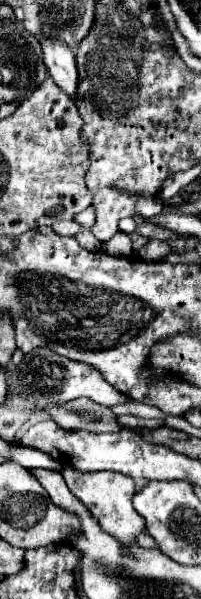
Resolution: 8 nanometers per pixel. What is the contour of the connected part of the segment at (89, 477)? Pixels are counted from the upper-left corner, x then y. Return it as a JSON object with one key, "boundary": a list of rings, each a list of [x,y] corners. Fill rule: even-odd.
{"boundary":[[[66,466],[62,474],[68,482],[68,488],[76,494],[76,498],[80,498],[82,504],[86,504],[86,508],[96,518],[100,528],[114,536],[118,542],[122,542],[126,548],[134,546],[138,534],[146,532],[144,518],[132,506],[132,496],[136,494],[132,478],[116,472],[78,472],[72,470],[70,466]]]}

